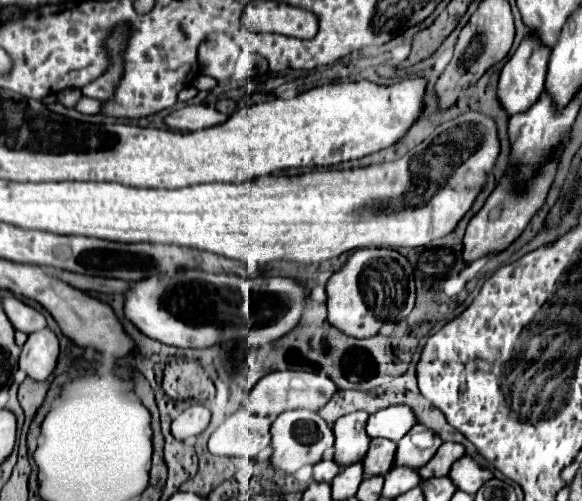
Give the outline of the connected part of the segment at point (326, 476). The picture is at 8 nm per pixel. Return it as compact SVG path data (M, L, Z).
M326 454L316 466L314 466L314 480L316 482L332 482L332 478L340 472L340 466L332 460L332 454Z

